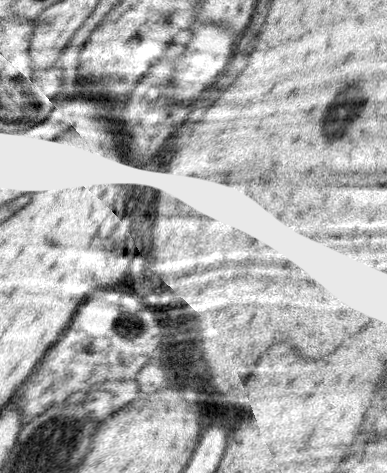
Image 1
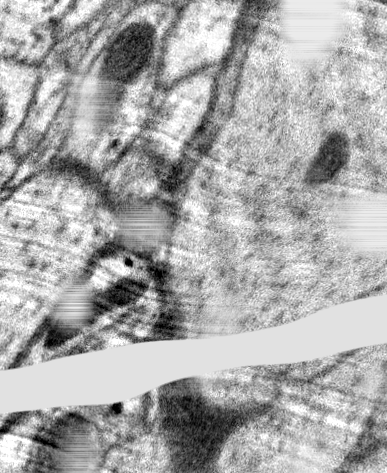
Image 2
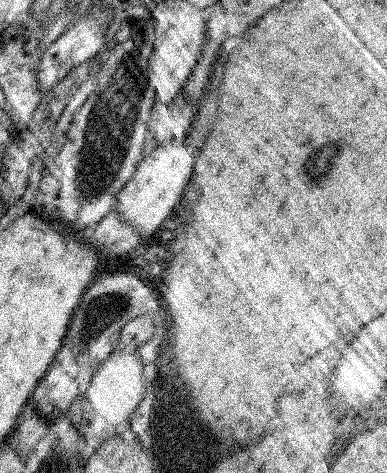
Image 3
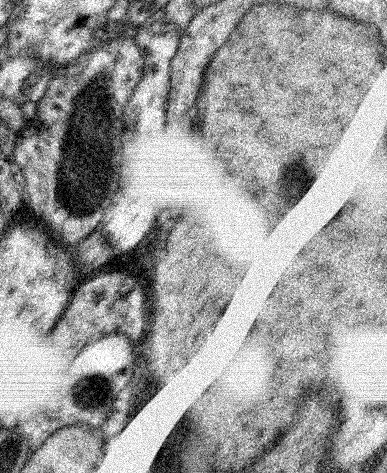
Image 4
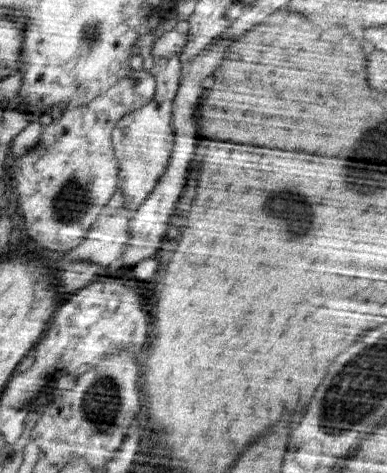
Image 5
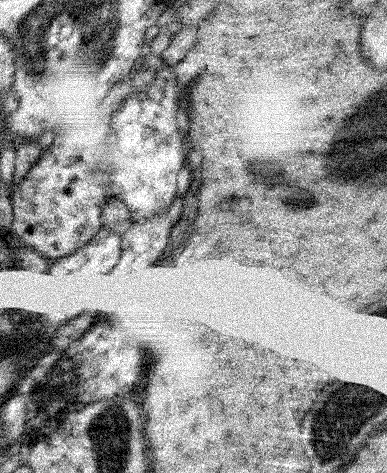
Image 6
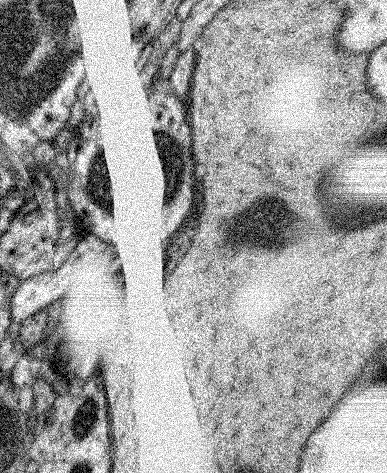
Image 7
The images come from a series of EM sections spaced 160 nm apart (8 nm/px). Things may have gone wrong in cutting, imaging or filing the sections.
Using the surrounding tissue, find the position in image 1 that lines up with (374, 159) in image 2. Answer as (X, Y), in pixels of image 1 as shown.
(373, 139)

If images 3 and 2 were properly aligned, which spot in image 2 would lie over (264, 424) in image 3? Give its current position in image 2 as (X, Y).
(263, 419)

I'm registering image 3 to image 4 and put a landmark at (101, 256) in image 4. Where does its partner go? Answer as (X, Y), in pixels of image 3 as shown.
(101, 264)

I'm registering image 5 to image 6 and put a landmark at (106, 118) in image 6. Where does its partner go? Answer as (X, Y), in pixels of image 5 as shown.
(100, 131)

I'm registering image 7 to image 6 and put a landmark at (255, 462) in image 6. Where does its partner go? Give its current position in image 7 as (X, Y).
(245, 412)

